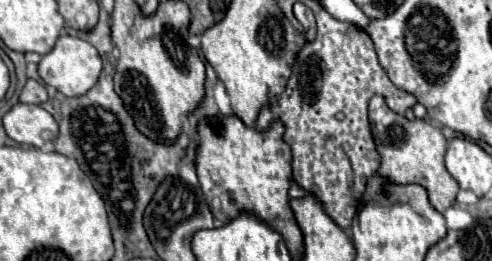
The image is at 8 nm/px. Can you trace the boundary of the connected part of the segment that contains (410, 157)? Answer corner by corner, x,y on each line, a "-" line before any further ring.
373,96
369,102
369,122
375,134
377,152
381,156
381,166
377,174
393,184
419,184
427,190
429,202
437,212
445,212
451,204
455,204
455,196
459,192
459,184
447,172
443,156
447,150
447,140
441,130
435,130
431,124
423,120
407,120
401,114
395,114
387,108
381,96

